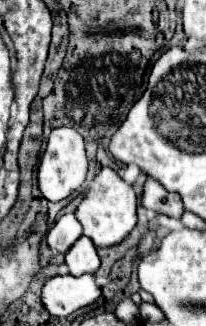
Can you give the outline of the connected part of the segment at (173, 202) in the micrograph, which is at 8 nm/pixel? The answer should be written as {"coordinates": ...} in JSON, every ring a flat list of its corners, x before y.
{"coordinates":[[147,178,145,186,143,186,143,196,141,196,141,204,147,210,153,210,157,214,165,214,171,218,181,218,183,214,183,202,181,196,175,192,167,192,157,180]]}

